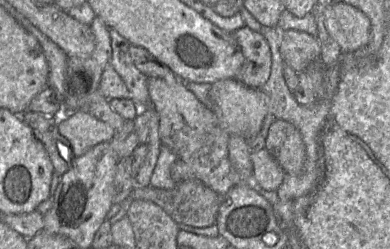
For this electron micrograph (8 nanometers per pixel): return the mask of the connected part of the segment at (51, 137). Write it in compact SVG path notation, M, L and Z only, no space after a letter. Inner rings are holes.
M26 110L21 116L44 145L54 171L59 175L65 173L71 167L75 156L70 142L59 132L59 118L30 110Z

